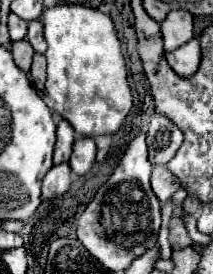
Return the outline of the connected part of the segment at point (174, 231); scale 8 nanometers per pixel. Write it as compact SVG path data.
M171 218L169 242L171 242L173 250L183 250L183 248L191 246L191 238L189 238L189 234L187 234L187 230L179 218Z

